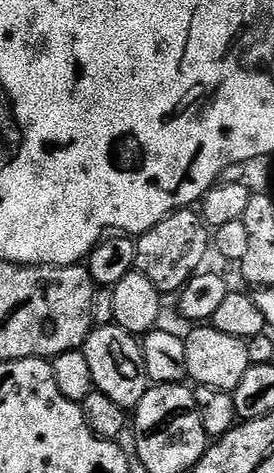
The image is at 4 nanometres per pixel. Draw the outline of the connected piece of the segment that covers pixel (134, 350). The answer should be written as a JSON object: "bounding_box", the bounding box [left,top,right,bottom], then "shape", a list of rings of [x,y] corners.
{"bounding_box":[81,322,149,410],"shape":[[[114,322],[92,327],[81,350],[89,361],[95,387],[101,394],[105,394],[105,398],[113,398],[117,406],[128,410],[136,408],[141,398],[145,398],[149,381],[145,370],[143,346],[132,332],[118,328]]]}

